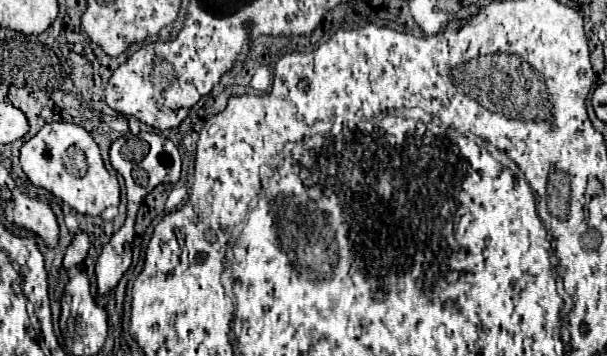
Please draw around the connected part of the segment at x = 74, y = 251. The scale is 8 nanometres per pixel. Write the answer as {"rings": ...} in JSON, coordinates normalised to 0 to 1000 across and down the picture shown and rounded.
{"rings":[[[138,652],[125,657],[122,674],[119,674],[119,685],[115,685],[115,691],[109,697],[109,708],[105,708],[105,753],[115,758],[115,753],[132,747],[132,742],[138,736],[142,713],[145,713],[145,697],[148,697],[148,669],[145,669],[145,657],[138,657]]]}

